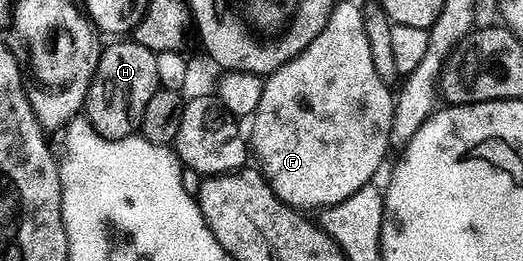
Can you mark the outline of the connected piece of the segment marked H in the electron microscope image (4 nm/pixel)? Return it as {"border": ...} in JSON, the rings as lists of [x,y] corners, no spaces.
{"border":[[[112,40],[103,47],[84,110],[90,125],[103,138],[131,138],[139,131],[146,104],[161,89],[156,53],[135,40]]]}

